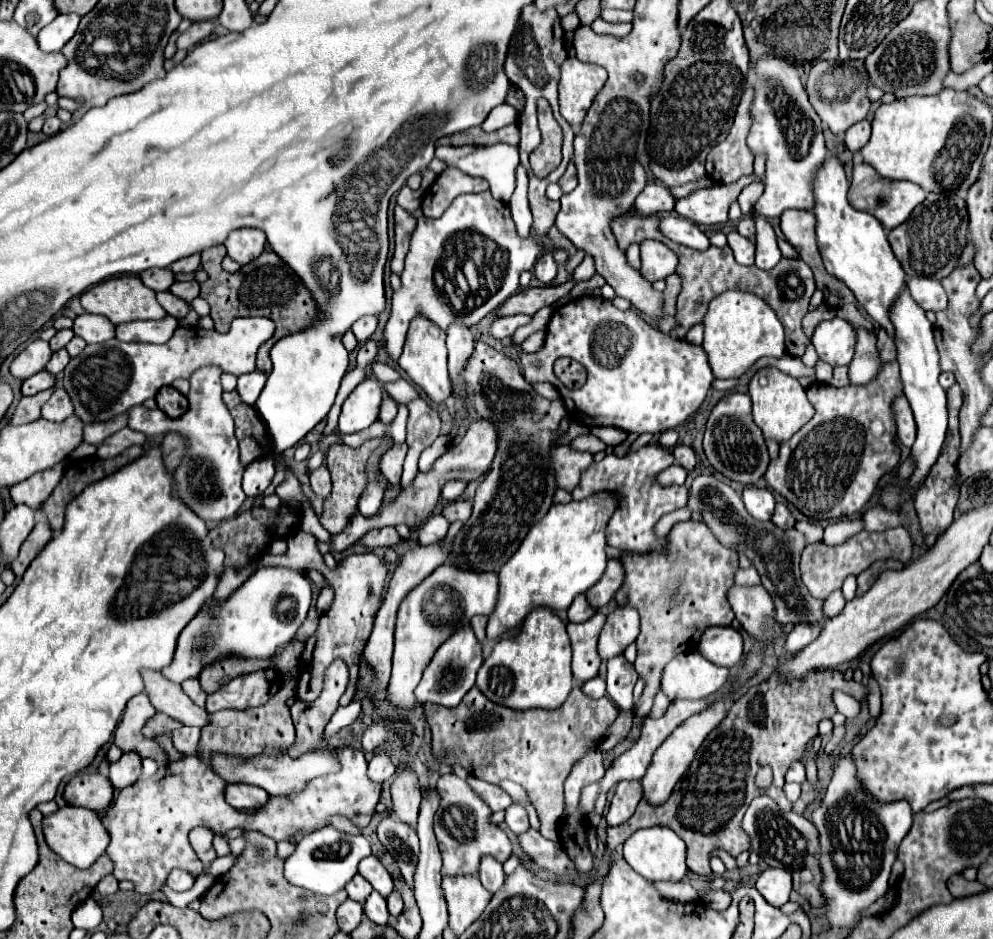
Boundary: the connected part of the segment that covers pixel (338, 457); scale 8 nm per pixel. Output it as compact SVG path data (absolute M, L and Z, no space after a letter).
M373 438L373 440L367 440L361 448L349 448L345 444L333 444L329 446L327 450L327 468L331 472L331 482L333 482L333 488L331 488L331 494L325 498L325 506L323 506L323 514L319 516L319 522L321 526L329 532L329 534L337 534L341 532L345 526L347 526L347 520L351 520L351 516L357 512L357 502L359 502L359 496L361 492L365 490L365 464L367 464L367 458L369 454L381 444L381 438Z

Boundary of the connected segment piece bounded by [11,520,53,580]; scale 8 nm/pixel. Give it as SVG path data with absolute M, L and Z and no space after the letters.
M39 520L39 522L35 524L35 528L31 530L31 534L27 536L27 540L23 542L19 556L11 562L11 570L15 572L17 580L25 574L27 566L29 566L29 564L33 562L33 558L47 546L47 542L49 542L51 538L53 538L51 526L49 526L45 520Z

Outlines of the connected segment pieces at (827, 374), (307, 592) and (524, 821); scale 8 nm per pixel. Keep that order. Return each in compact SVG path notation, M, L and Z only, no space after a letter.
M817 360L817 364L815 364L815 378L819 382L829 382L831 380L831 372L833 372L833 368L829 364L823 364L823 360Z
M287 568L255 570L227 600L209 598L179 634L173 662L161 674L181 684L187 678L197 678L201 670L229 656L239 658L271 658L281 644L293 640L311 606L311 584L307 576Z
M511 804L507 808L507 814L505 814L505 824L515 832L515 834L523 834L529 830L529 818L527 818L527 810L523 806L517 806L517 804Z

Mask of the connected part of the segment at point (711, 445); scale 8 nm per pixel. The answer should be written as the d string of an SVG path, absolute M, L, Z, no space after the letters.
M731 392L715 404L705 426L703 448L709 464L729 480L741 484L755 484L763 476L763 472L769 466L769 454L767 454L767 444L763 440L763 434L759 432L757 424L751 420L749 394Z

